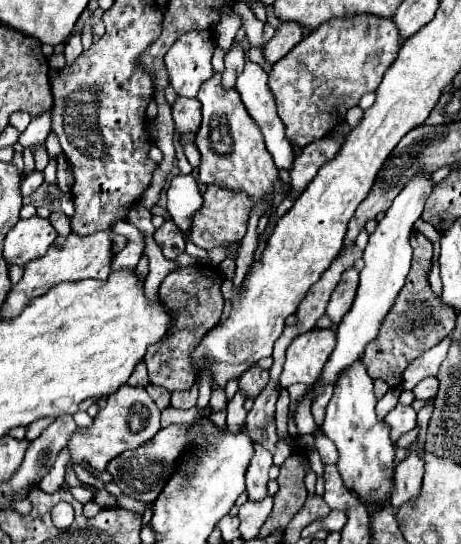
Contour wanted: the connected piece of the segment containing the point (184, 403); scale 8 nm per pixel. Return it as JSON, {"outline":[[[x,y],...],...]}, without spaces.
{"outline":[[[198,383],[190,391],[174,391],[172,393],[172,407],[176,409],[192,409],[198,399]]]}

